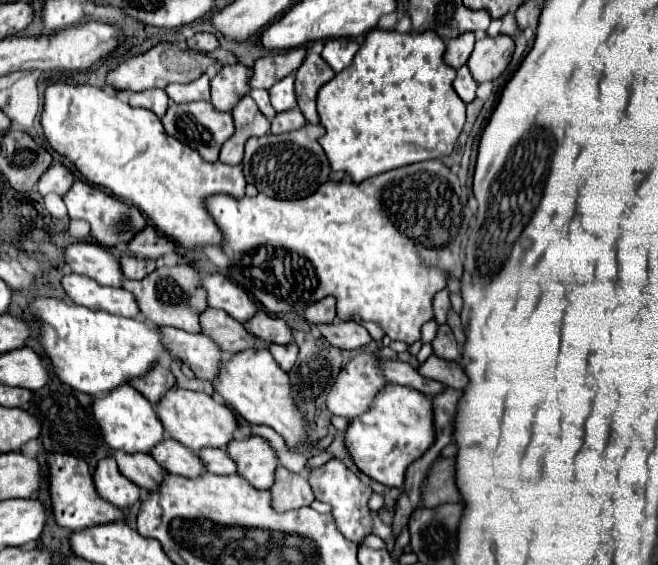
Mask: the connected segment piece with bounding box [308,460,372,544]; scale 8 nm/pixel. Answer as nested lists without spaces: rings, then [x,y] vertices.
[[[330,460],[320,468],[308,470],[308,482],[314,490],[316,500],[326,502],[332,506],[332,516],[338,526],[338,530],[352,542],[360,542],[366,534],[372,532],[372,510],[368,508],[368,500],[372,496],[372,490],[360,482],[360,478],[350,472],[342,462]]]

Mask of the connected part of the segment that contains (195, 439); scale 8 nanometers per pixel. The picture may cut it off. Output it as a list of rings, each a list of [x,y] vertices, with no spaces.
[[[170,388],[168,394],[164,394],[158,404],[154,404],[154,408],[156,408],[156,414],[158,414],[166,434],[170,438],[178,440],[180,444],[184,444],[186,448],[190,448],[192,452],[202,450],[206,446],[226,448],[226,444],[232,440],[232,432],[238,426],[234,412],[228,406],[218,404],[212,396],[208,396],[204,392]]]

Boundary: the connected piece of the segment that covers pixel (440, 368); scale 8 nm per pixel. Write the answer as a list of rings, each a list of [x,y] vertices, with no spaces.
[[[430,356],[424,364],[420,364],[418,372],[424,378],[436,380],[436,382],[456,388],[456,390],[462,390],[468,384],[468,378],[458,362],[448,362],[444,358],[436,358],[436,356]]]

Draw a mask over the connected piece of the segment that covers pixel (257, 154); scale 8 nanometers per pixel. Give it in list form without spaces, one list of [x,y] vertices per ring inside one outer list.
[[[306,124],[304,128],[294,130],[292,134],[266,134],[262,138],[250,138],[246,142],[246,154],[242,162],[246,180],[252,182],[260,192],[280,200],[306,198],[328,180],[340,182],[344,172],[334,172],[330,168],[328,158],[322,146],[318,144],[318,138],[324,132],[326,130],[322,124]]]

